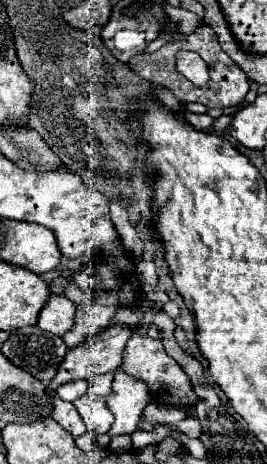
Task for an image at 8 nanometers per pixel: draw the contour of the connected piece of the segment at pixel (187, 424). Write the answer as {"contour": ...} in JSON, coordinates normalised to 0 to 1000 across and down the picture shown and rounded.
{"contour":[[[723,901],[678,905],[663,914],[663,927],[685,931],[693,940],[708,940],[708,944],[745,944],[753,940],[753,914],[745,914],[745,905],[723,905]]]}

